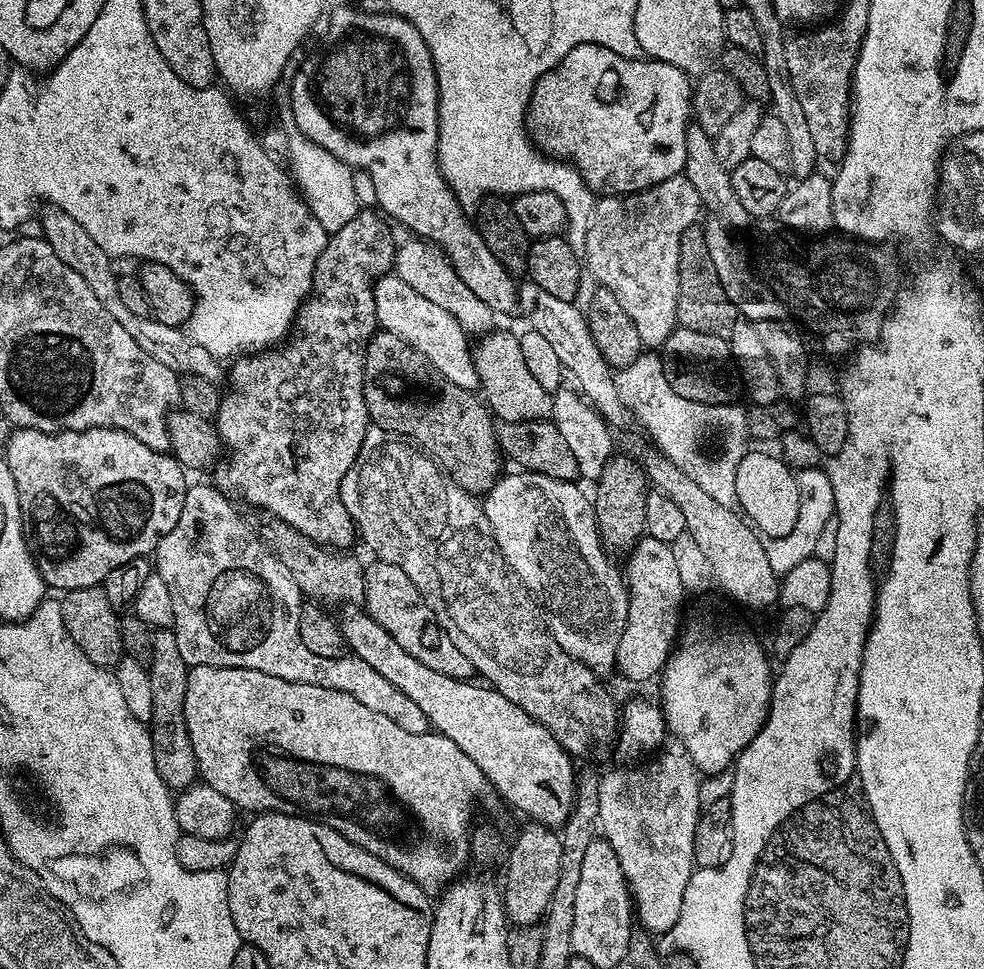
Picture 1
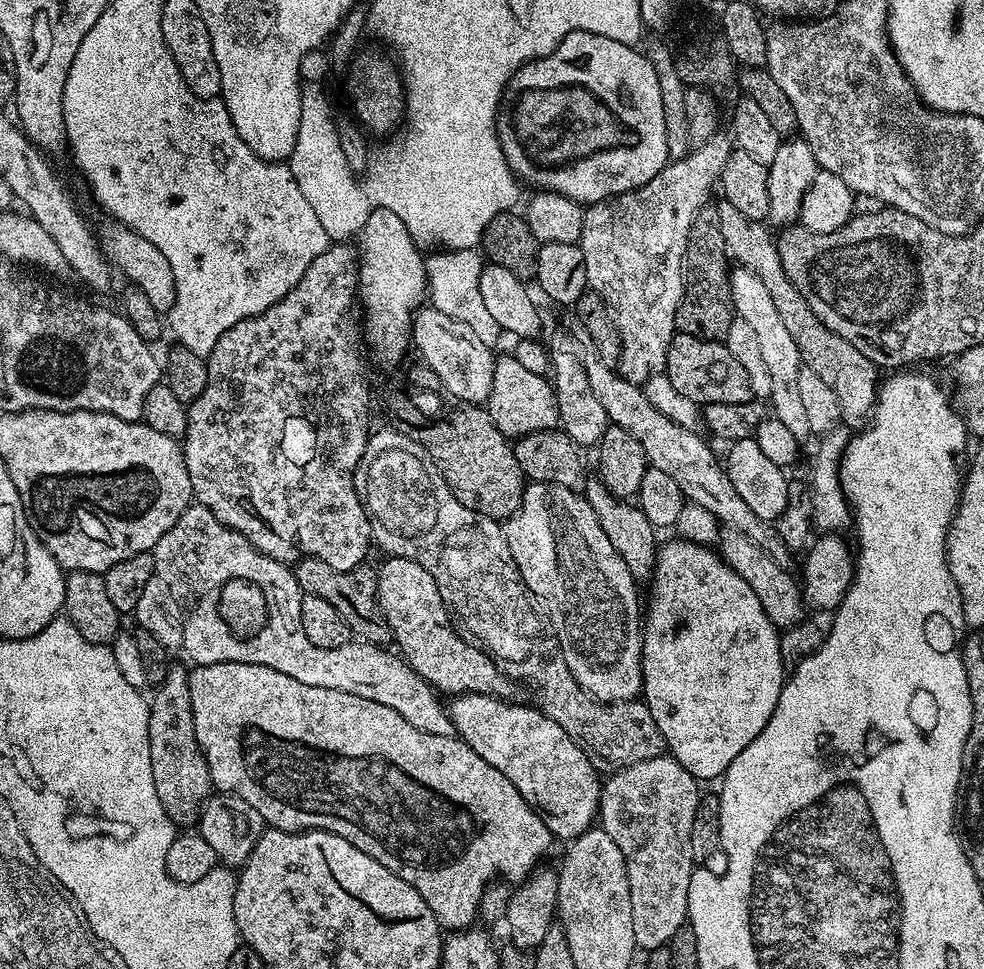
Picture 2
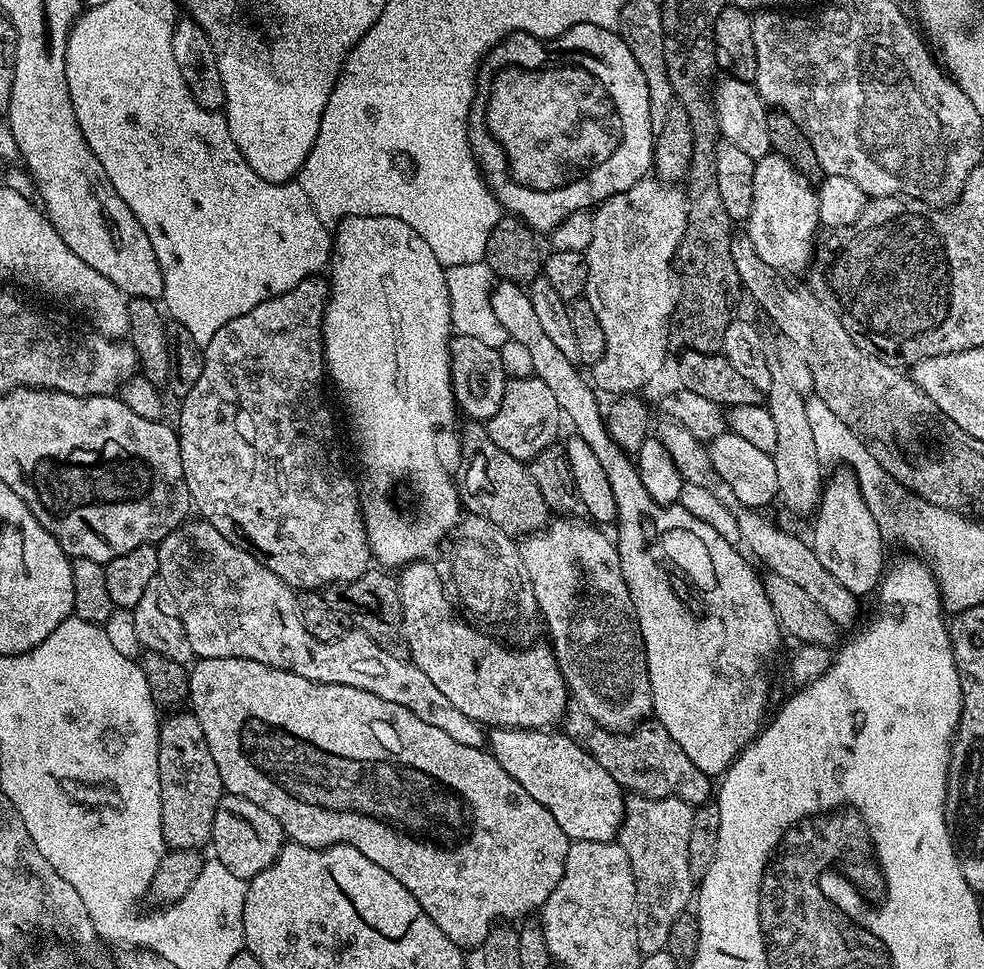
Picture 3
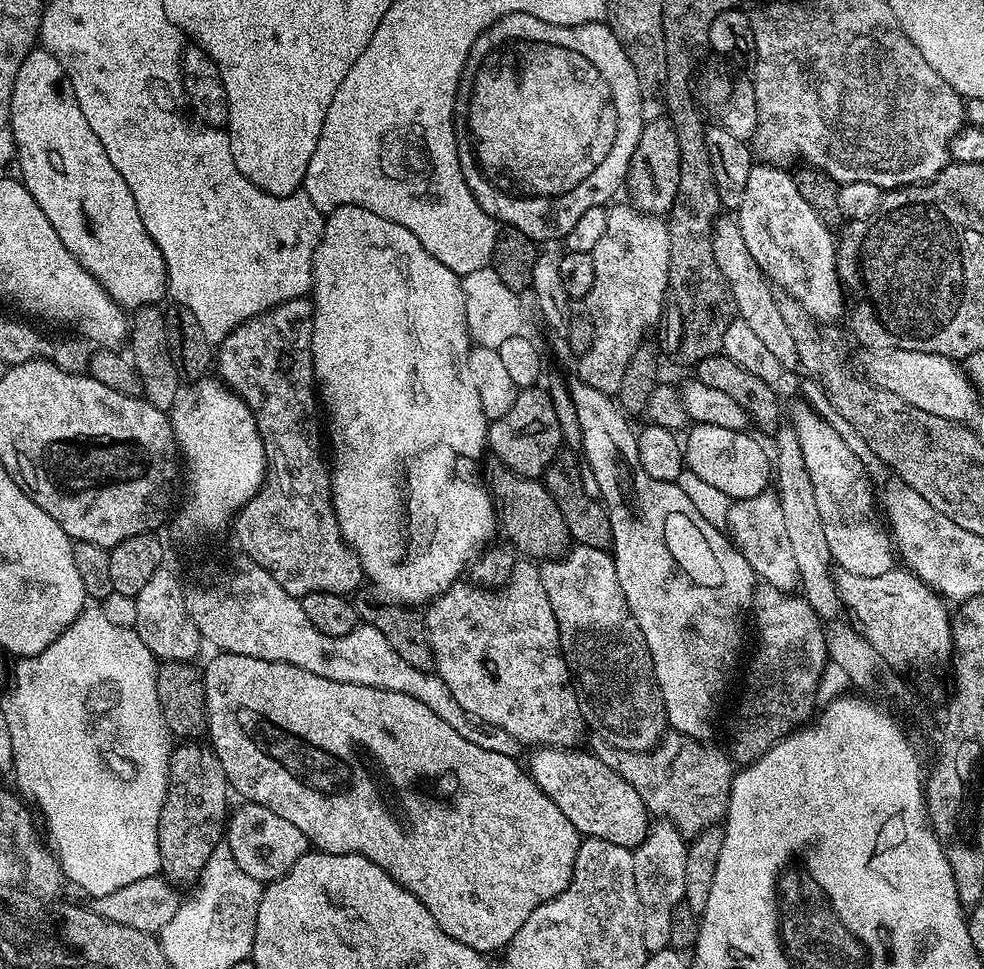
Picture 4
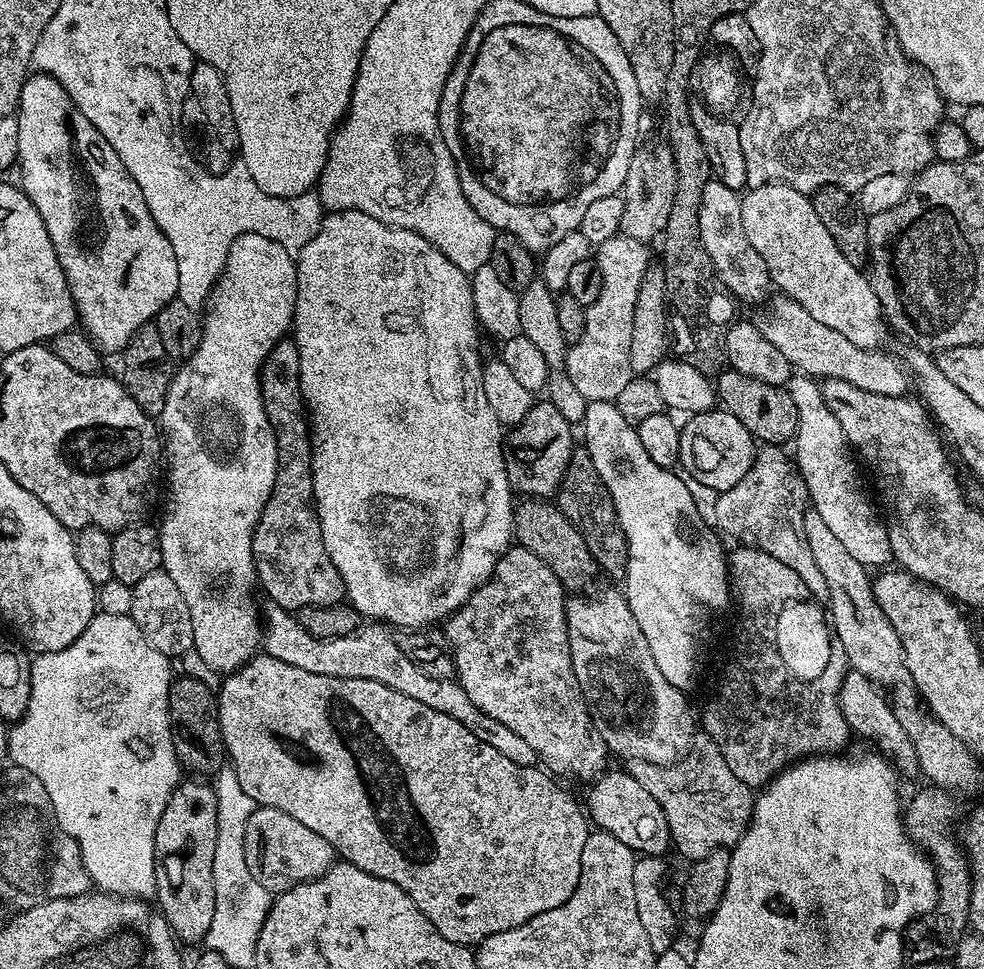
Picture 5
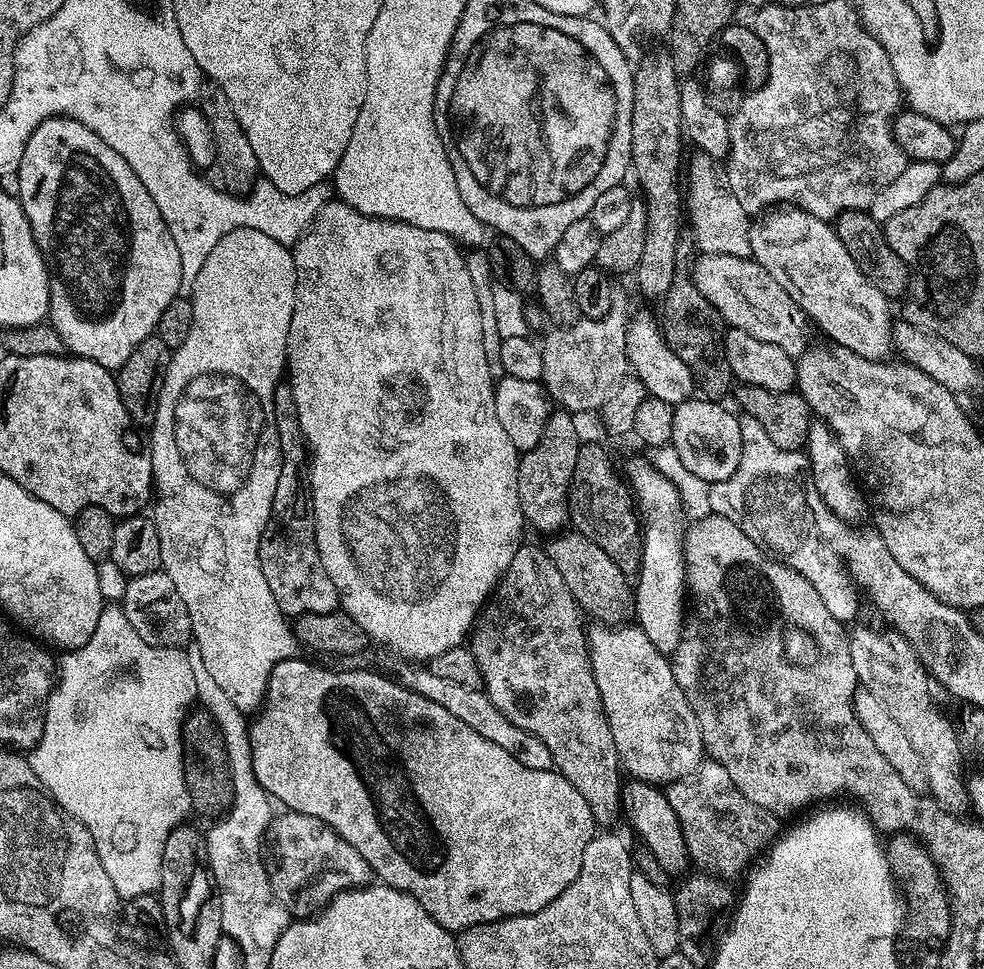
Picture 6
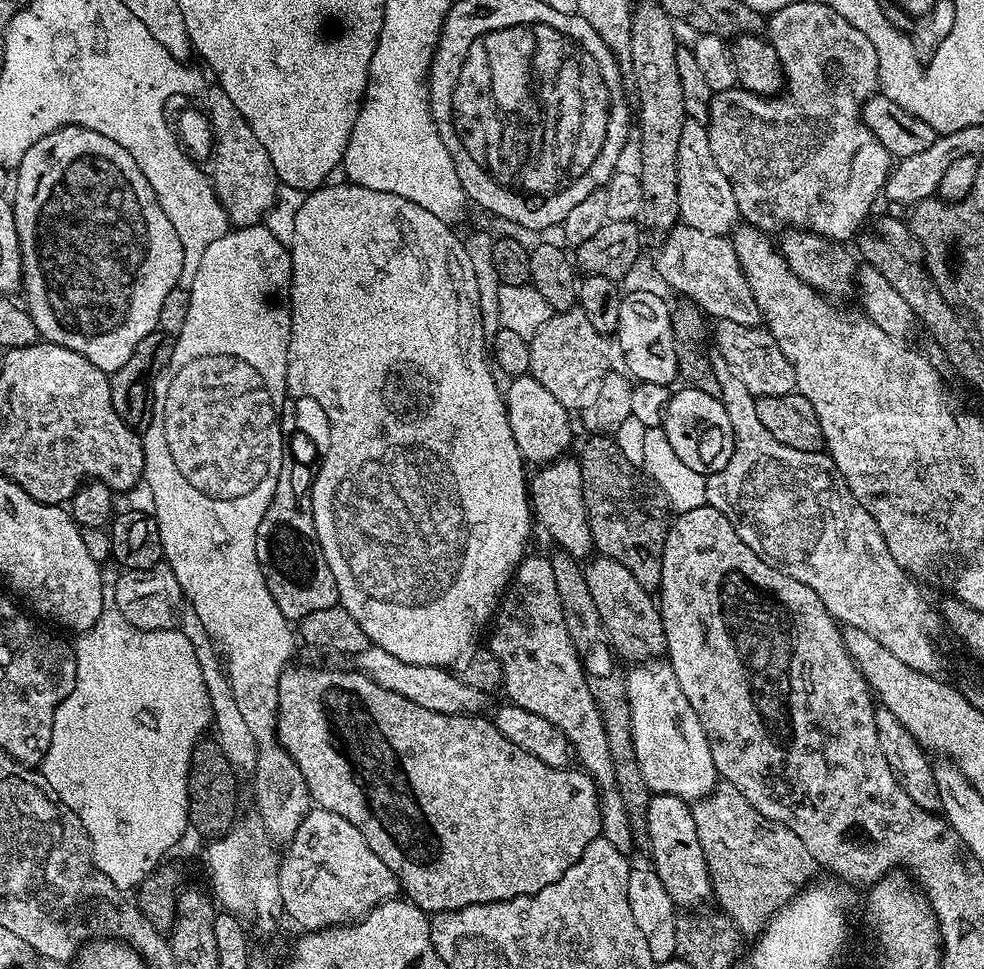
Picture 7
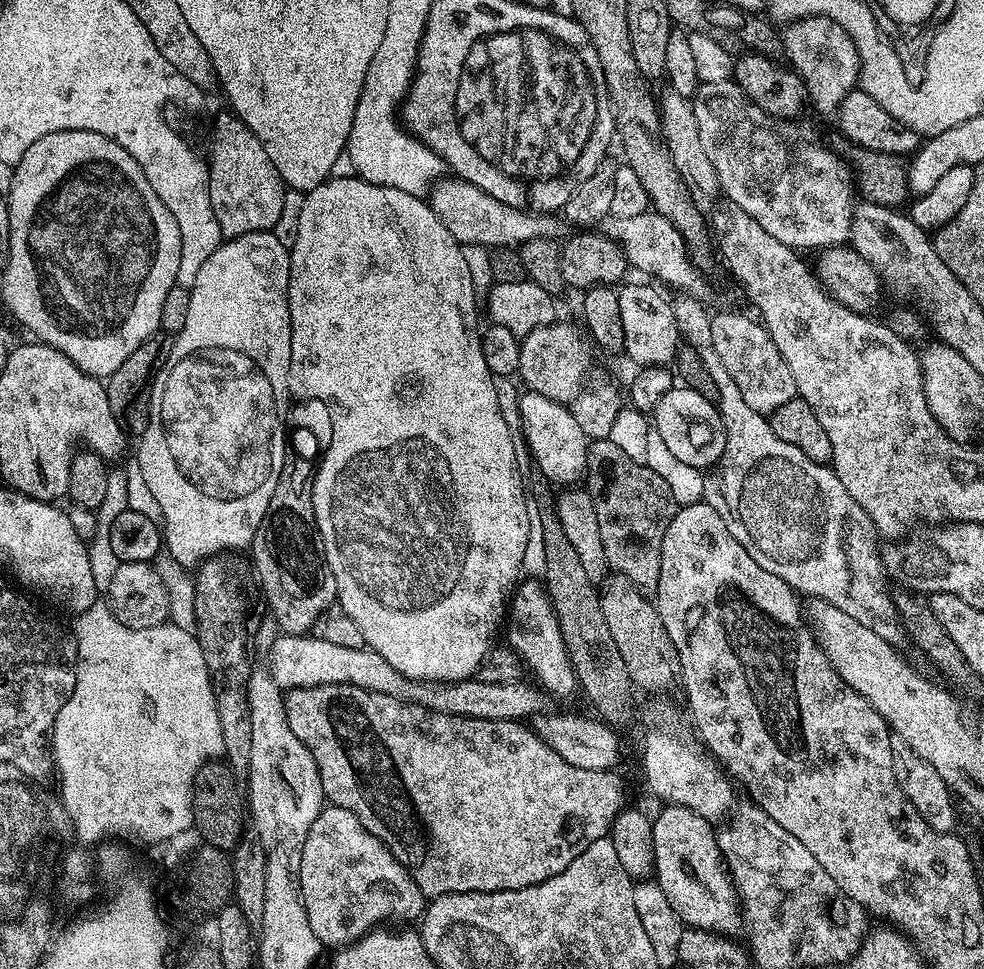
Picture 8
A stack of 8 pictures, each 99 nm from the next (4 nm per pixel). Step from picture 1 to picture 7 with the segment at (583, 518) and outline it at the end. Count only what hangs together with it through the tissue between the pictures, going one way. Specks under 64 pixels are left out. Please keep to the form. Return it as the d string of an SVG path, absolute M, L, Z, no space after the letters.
M653 658L629 668L626 687L634 752L646 786L652 794L677 796L689 802L709 796L718 783L714 758L702 722L682 694L671 664Z

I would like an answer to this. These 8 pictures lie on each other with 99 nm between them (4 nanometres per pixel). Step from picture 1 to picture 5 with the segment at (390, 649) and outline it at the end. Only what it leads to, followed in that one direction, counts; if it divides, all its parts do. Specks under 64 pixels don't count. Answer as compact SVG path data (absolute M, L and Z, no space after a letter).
M605 771L604 775L591 781L586 800L586 812L591 823L597 829L607 830L611 836L618 838L630 850L646 856L665 855L664 851L672 844L670 826L666 822L666 814L662 814L662 806L626 771Z

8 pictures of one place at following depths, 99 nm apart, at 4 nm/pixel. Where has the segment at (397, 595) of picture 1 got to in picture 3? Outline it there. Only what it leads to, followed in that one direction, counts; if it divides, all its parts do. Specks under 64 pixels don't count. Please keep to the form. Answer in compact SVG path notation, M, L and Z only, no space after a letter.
M416 560L413 564L403 565L398 572L398 587L400 589L400 616L402 619L402 638L406 643L407 651L410 653L410 659L413 664L418 666L418 670L422 670L422 674L426 674L426 678L430 678L430 682L434 682L434 686L438 686L438 690L442 690L442 694L446 694L446 699L453 706L458 706L458 710L462 710L462 714L466 714L466 718L476 720L482 726L495 726L497 728L542 728L551 729L553 726L559 725L563 721L570 707L570 693L568 683L564 681L562 670L556 661L556 654L551 647L536 644L533 648L503 648L498 641L492 636L487 636L484 632L479 632L472 624L467 624L463 620L463 615L456 616L456 612L452 609L452 604L448 601L448 596L444 593L444 584L440 581L440 576L436 573L436 568L432 562L425 560Z

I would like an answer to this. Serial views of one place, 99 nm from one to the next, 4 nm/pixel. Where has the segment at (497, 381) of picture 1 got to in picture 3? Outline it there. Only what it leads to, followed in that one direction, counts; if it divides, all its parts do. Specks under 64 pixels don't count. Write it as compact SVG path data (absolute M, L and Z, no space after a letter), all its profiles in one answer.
M531 375L517 380L509 379L502 394L502 406L494 418L486 421L486 427L488 437L500 450L506 450L510 458L531 462L539 452L557 443L560 420L562 424L562 413L553 392L546 387L546 382Z

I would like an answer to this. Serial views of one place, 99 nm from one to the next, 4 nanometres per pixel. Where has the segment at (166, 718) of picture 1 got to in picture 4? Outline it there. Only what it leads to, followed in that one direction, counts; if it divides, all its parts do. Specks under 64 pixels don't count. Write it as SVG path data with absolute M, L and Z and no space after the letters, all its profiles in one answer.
M180 742L173 747L168 767L168 789L158 822L160 872L172 884L195 885L200 871L221 844L230 815L230 785L215 752L204 742Z

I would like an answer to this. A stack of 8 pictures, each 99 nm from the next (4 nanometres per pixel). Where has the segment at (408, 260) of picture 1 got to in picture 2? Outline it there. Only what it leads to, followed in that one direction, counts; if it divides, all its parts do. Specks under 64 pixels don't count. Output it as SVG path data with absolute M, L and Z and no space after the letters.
M476 248L462 250L436 250L424 261L424 269L428 275L427 295L431 307L442 314L450 314L450 318L458 318L458 322L466 322L474 334L478 334L481 342L496 346L502 337L502 330L494 317L490 315L486 302L482 302L480 279L486 263L485 257Z

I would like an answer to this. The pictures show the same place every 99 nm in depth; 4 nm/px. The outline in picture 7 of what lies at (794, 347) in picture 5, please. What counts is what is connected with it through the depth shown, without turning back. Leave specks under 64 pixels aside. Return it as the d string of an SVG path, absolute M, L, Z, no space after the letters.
M677 224L663 239L663 244L656 258L656 270L659 276L672 288L680 292L680 296L698 305L700 310L711 319L741 323L746 326L758 326L762 317L754 300L749 283L745 280L741 263L738 262L731 239L725 236L706 235L700 230Z

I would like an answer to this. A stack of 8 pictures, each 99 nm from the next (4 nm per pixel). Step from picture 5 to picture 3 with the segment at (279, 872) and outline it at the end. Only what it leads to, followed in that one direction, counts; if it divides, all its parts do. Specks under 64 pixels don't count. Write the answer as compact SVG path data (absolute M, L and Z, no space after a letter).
M225 795L218 802L218 810L214 814L214 826L210 848L213 848L215 859L230 870L238 879L245 882L254 879L266 866L274 862L281 848L286 843L286 837L278 818L274 814L266 814L262 806L254 806L241 796Z

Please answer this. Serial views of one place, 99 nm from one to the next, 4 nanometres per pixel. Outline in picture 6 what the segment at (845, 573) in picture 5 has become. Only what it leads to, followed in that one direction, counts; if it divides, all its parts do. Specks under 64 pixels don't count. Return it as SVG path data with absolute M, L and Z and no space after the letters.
M876 628L851 629L848 645L856 679L864 690L874 694L886 706L887 711L902 726L903 733L926 766L930 792L936 803L943 804L957 814L963 813L963 808L968 804L968 790L965 777L960 777L962 749L957 729L953 721L951 724L940 713L940 708L932 697L933 685L930 683L928 669L924 667L917 649L899 632L883 631L879 632Z

